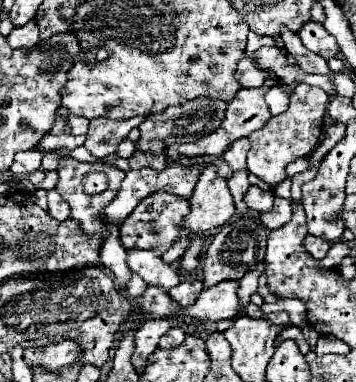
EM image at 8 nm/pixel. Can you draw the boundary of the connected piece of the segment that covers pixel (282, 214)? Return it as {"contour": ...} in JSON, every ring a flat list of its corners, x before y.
{"contour":[[277,197,273,209,269,213,261,213,259,219,261,219,261,223,267,229,279,229,279,227,283,227,291,219,291,201]]}

